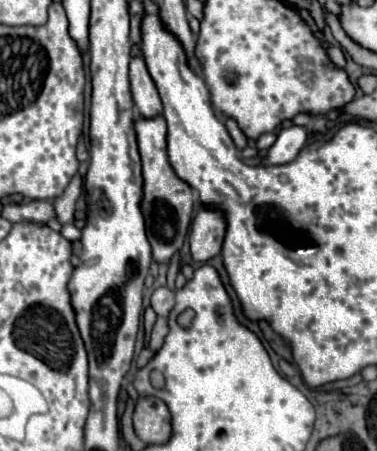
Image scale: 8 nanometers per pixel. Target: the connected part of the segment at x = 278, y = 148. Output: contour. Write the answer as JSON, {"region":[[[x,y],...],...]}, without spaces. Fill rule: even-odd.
{"region":[[[288,127],[282,129],[276,143],[268,149],[268,155],[264,159],[264,165],[284,165],[296,159],[300,149],[308,141],[308,131],[304,127]]]}

